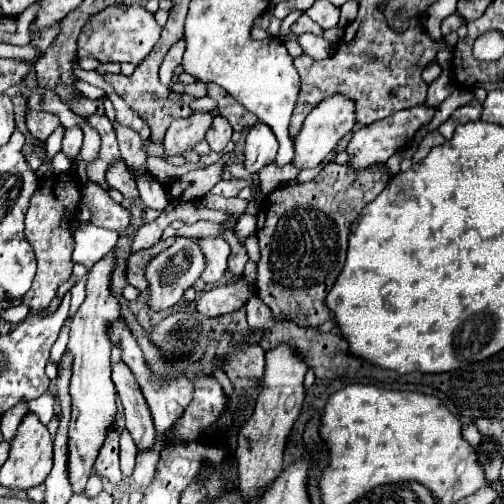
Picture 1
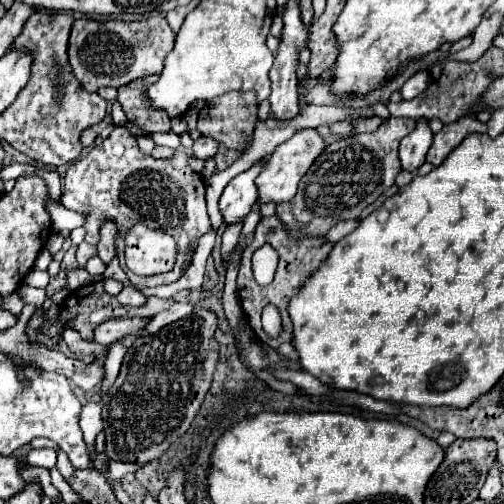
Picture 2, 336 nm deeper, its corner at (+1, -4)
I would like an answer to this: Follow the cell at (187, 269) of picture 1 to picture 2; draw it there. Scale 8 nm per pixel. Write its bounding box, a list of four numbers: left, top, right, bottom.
[93,319,149,345]

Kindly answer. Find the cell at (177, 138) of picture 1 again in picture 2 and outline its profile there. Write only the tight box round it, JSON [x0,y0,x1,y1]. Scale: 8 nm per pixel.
[197,91,257,151]

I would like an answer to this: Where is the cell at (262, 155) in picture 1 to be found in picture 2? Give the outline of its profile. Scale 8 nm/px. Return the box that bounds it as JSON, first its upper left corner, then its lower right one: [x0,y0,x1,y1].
[219,161,263,225]

